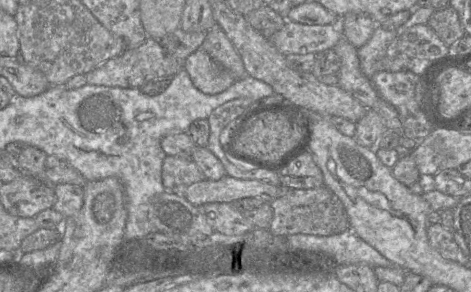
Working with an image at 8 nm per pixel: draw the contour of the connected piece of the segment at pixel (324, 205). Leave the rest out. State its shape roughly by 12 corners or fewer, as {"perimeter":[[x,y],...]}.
{"perimeter":[[327,187],[286,189],[270,203],[274,235],[349,229]]}

